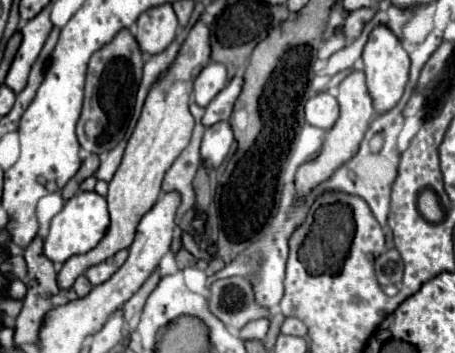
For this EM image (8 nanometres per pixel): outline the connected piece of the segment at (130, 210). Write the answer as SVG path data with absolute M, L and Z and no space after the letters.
M197 19L197 23L191 27L187 39L183 41L177 57L169 65L167 71L161 73L161 77L153 83L145 105L143 113L137 121L137 127L127 143L123 161L113 175L109 183L109 193L107 193L107 203L109 203L109 213L111 213L111 225L101 239L101 243L85 253L85 255L75 255L65 261L63 269L59 271L59 287L61 289L71 289L73 279L77 275L83 275L91 265L97 265L109 257L113 257L117 251L127 249L133 243L135 229L141 221L141 217L151 211L151 207L159 199L161 191L161 181L167 169L173 165L173 161L181 155L181 151L189 145L191 133L195 119L189 111L189 97L193 91L193 81L199 75L199 71L209 63L211 59L211 33L209 27L203 23L203 19Z

